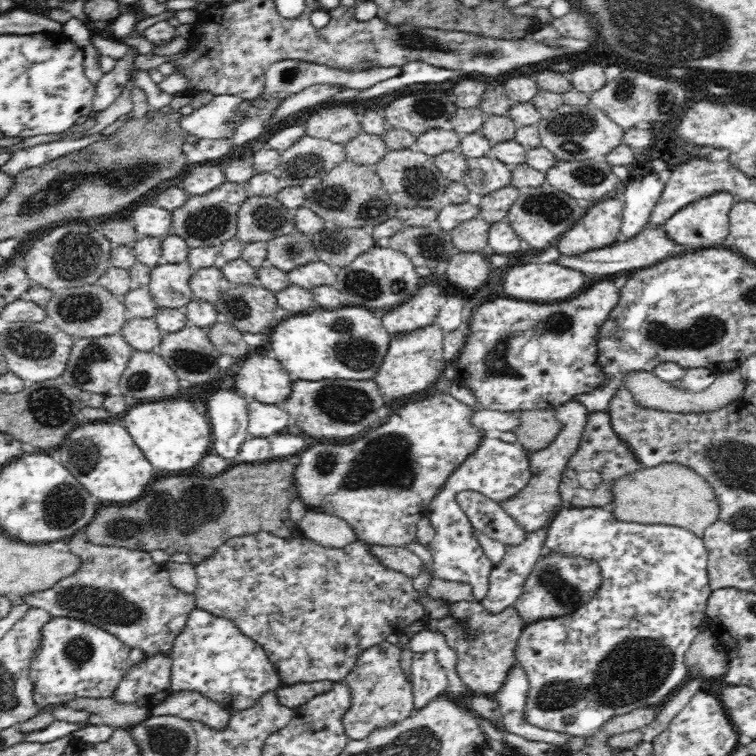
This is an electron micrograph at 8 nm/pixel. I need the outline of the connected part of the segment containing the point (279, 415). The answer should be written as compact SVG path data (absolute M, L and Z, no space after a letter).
M252 400L248 407L248 433L253 438L270 438L274 435L280 434L282 430L286 432L294 430L294 422L290 422L290 415L282 410L278 405L267 405L258 401Z

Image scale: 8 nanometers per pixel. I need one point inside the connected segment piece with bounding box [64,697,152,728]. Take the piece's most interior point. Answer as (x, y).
(108, 711)

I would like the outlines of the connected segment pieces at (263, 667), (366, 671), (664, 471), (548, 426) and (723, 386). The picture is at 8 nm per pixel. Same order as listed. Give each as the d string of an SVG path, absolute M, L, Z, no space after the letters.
M200 608L187 618L185 628L169 650L173 660L169 689L203 694L229 710L246 710L268 691L276 691L281 680L265 650L227 618Z
M389 640L363 650L354 668L344 678L351 692L350 706L342 716L343 727L351 740L362 740L373 730L394 726L410 717L414 710L412 683L406 679L400 667L399 645Z
M665 463L628 474L613 483L612 497L616 506L613 514L622 522L679 526L702 537L706 528L719 519L719 503L712 485L682 464Z
M551 409L521 410L516 411L515 415L519 420L517 427L512 430L516 435L516 443L528 453L546 449L562 428Z
M737 369L733 371L725 371L717 373L717 378L712 385L702 392L688 392L677 388L675 384L666 382L657 376L654 376L653 371L634 371L625 376L629 381L628 390L632 391L636 403L653 409L668 411L668 412L708 412L713 411L727 404L735 402L736 399L743 393L745 383Z

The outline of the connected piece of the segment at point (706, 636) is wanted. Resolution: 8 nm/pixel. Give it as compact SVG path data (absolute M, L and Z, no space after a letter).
M714 628L699 631L685 652L685 663L689 667L690 677L703 676L716 678L724 676L728 671L726 651L715 646L717 633Z

